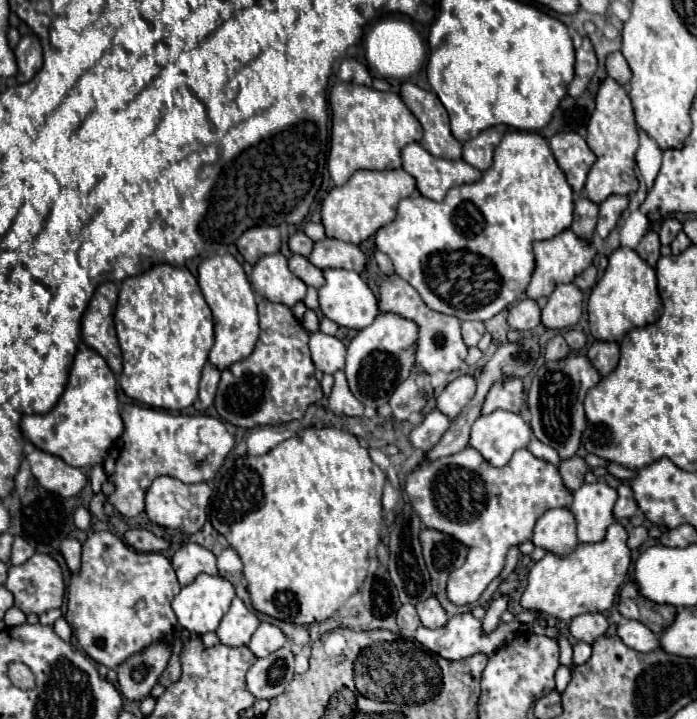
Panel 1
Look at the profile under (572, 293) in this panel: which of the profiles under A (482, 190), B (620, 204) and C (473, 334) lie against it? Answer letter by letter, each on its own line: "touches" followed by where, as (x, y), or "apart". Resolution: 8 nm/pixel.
A: apart
B: apart
C: apart

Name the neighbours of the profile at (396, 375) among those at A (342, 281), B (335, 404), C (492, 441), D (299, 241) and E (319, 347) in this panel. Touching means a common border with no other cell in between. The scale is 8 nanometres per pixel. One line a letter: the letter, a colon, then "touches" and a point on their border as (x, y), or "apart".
A: touches (369, 324)
B: touches (351, 391)
C: apart
D: apart
E: touches (344, 358)

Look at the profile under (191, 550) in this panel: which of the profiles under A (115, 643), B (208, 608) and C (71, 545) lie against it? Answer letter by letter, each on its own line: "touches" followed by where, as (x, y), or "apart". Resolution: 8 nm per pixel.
A: touches (175, 573)
B: touches (198, 575)
C: apart

